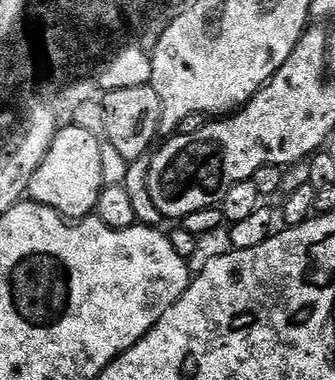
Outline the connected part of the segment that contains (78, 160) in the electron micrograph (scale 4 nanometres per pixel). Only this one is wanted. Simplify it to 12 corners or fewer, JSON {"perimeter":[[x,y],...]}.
{"perimeter":[[68,122],[34,170],[27,199],[88,218],[106,187],[102,149]]}

